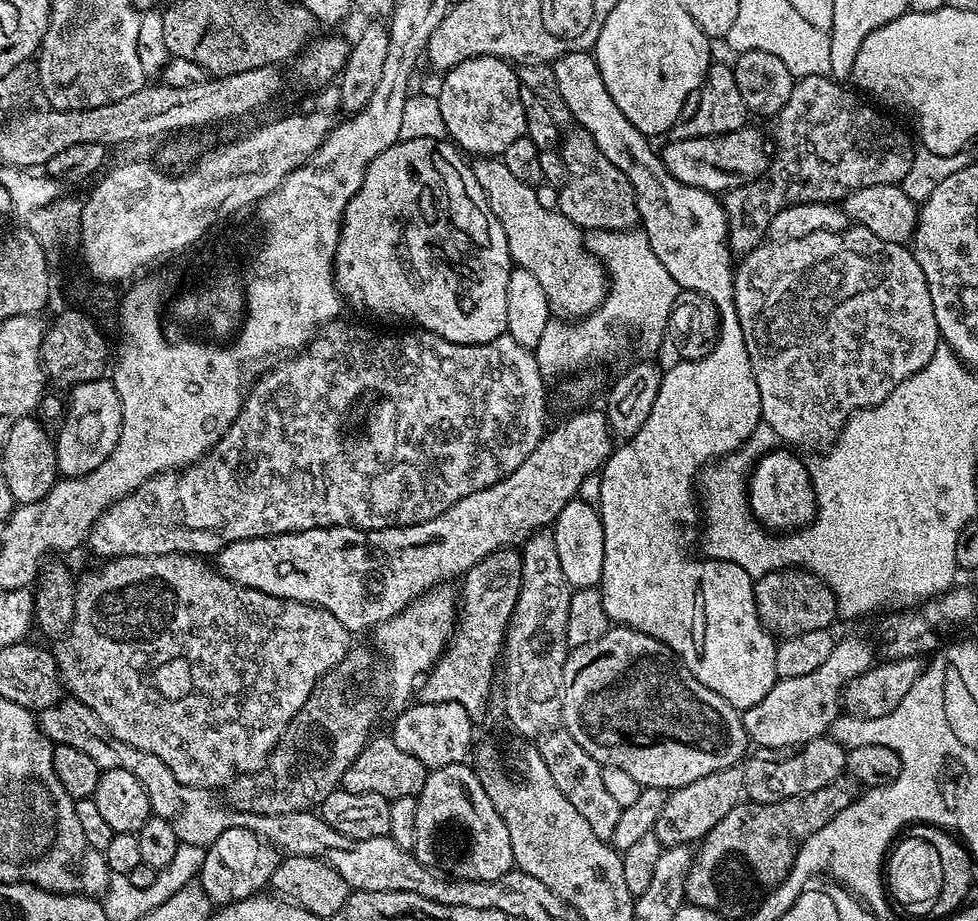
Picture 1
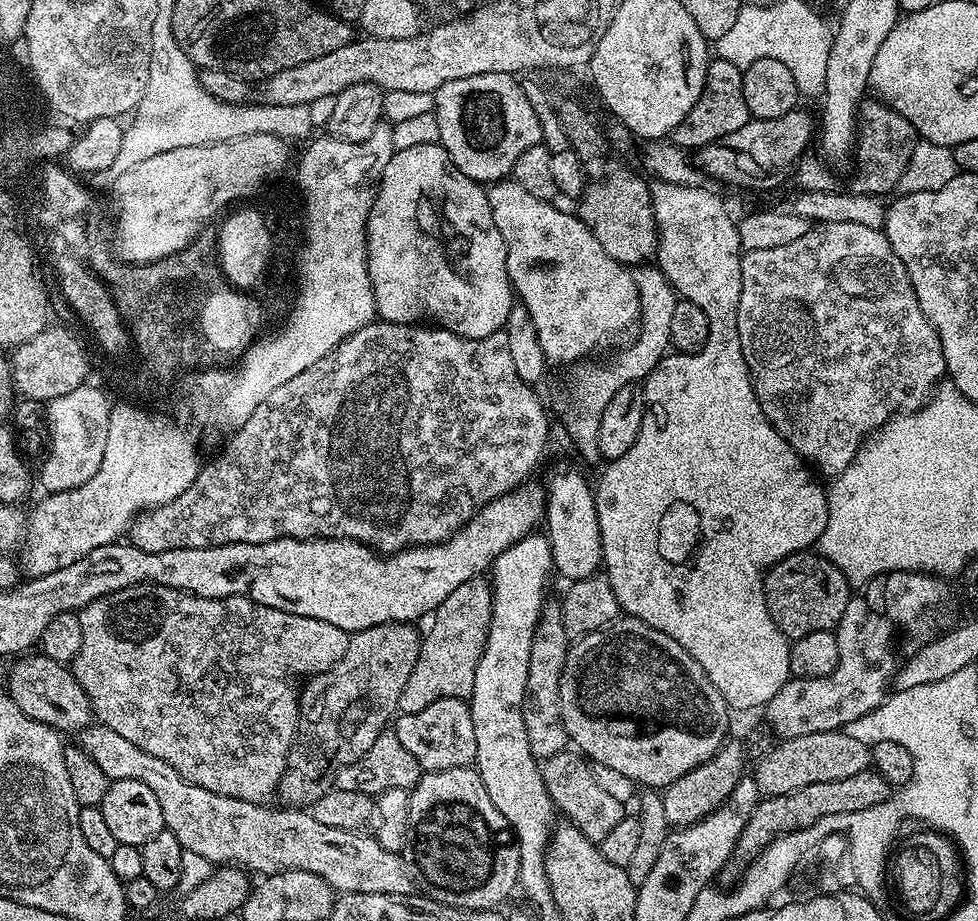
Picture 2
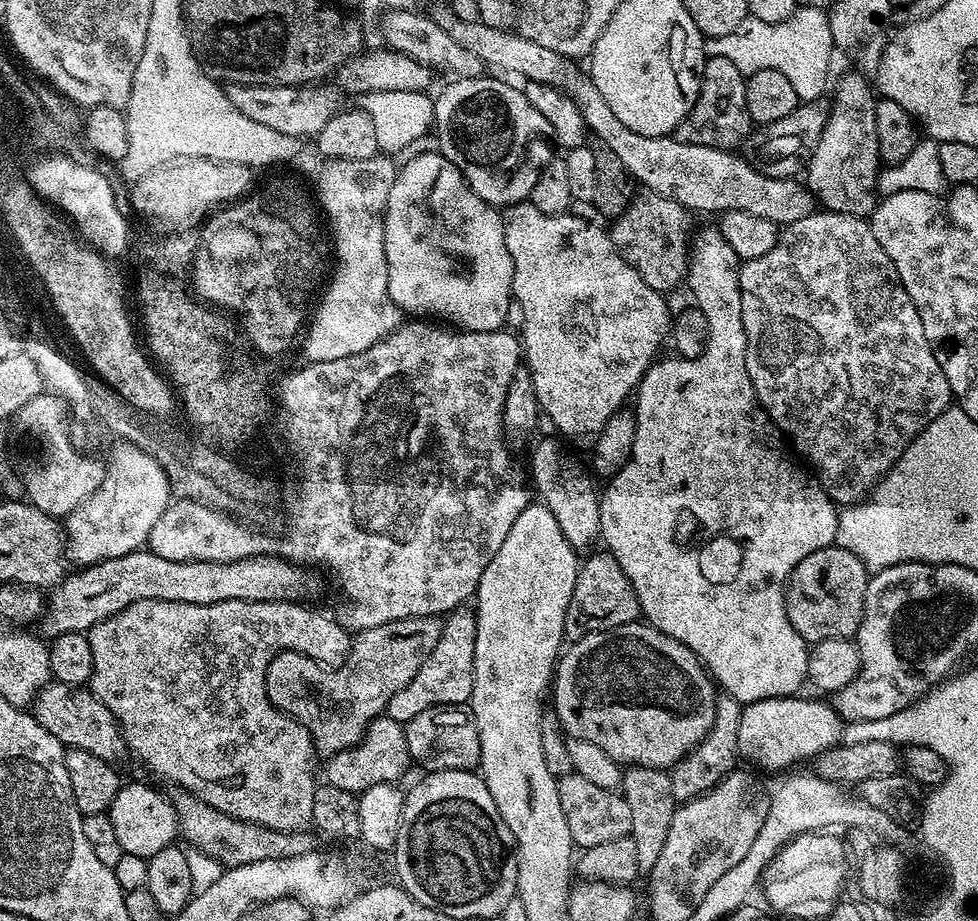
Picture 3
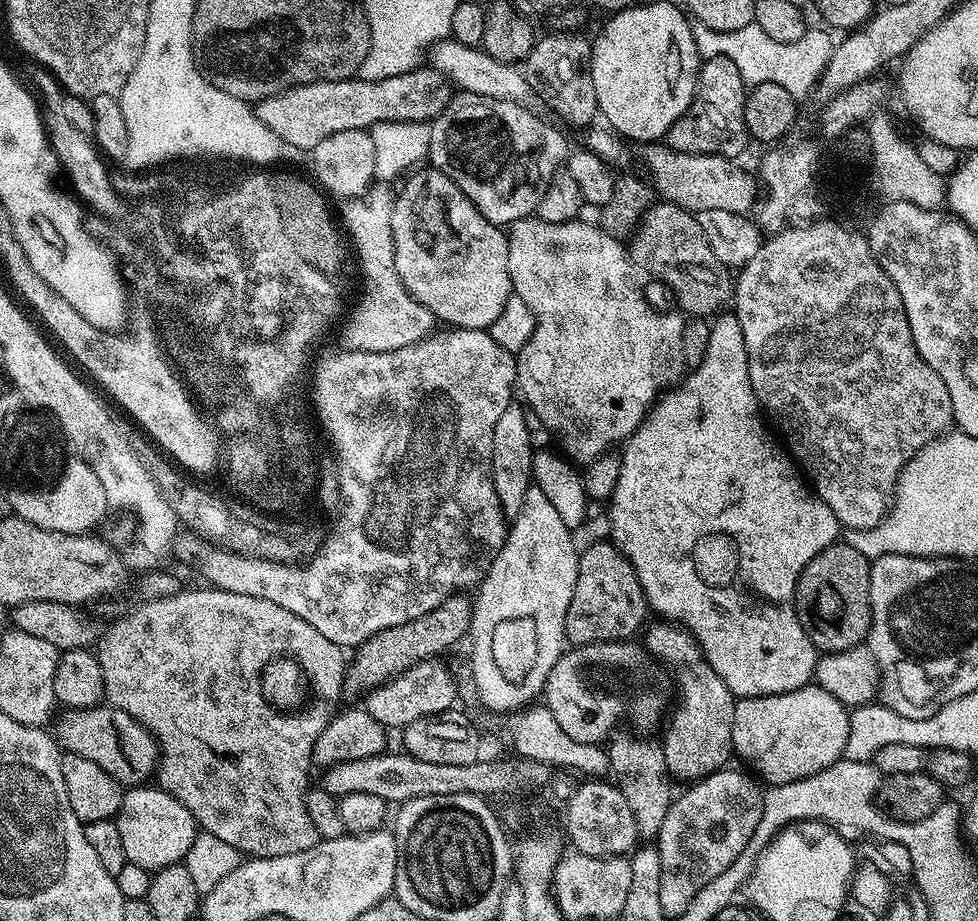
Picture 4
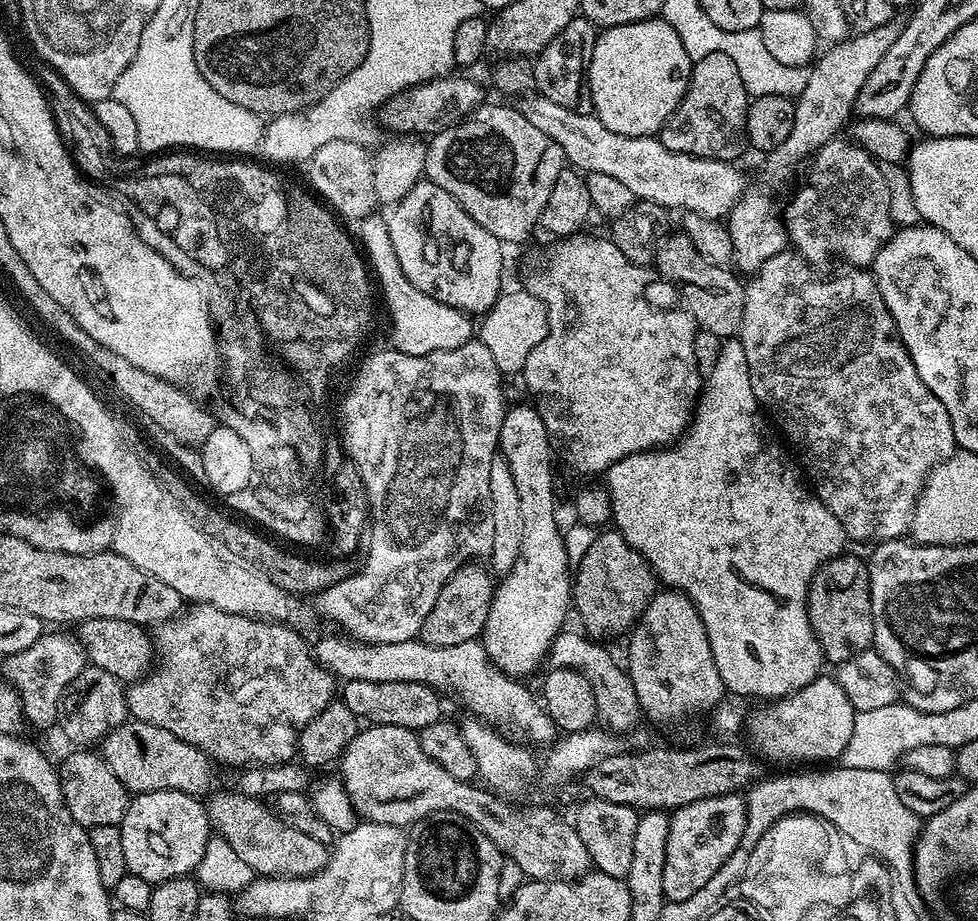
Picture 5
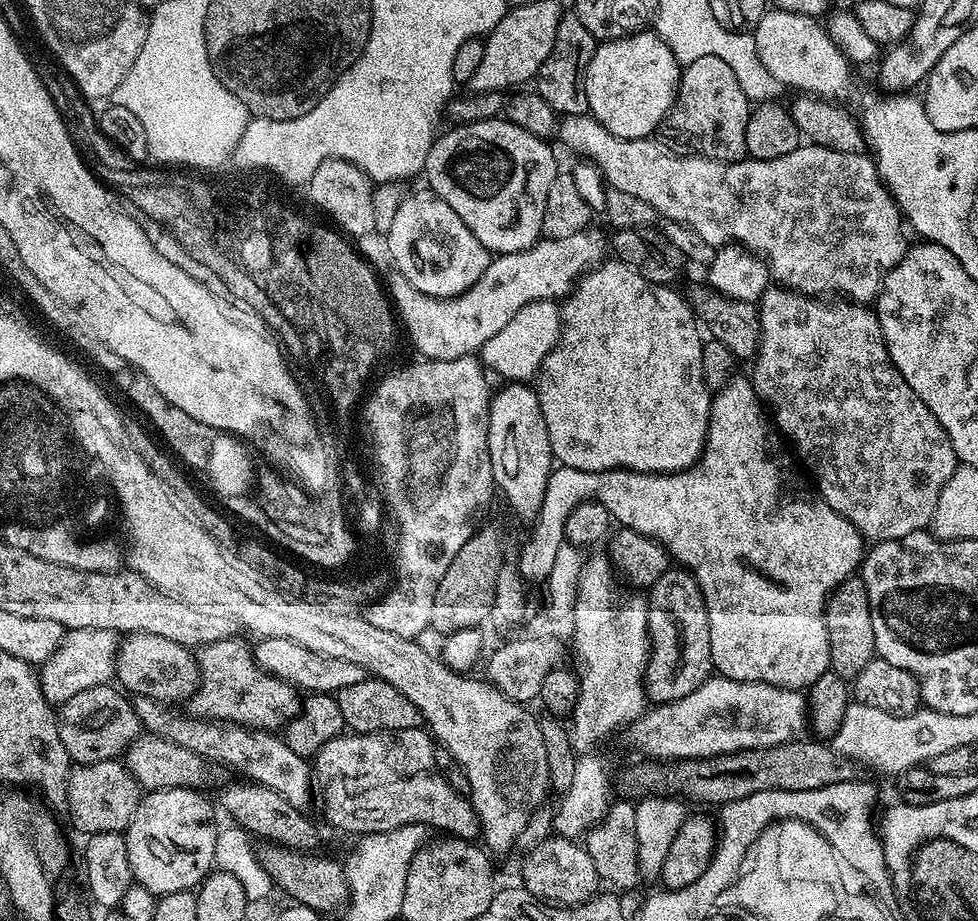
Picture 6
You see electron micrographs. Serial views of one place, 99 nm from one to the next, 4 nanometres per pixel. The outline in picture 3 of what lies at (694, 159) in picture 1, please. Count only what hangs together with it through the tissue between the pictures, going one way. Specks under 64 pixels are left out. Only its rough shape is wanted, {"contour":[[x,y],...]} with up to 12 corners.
{"contour":[[805,100],[749,132],[743,158],[775,180],[799,177],[832,104]]}

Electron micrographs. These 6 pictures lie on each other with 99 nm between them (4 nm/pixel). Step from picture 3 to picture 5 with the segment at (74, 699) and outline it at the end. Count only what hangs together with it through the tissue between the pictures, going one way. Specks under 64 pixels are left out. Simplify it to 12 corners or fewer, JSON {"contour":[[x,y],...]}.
{"contour":[[129,718],[98,751],[129,793],[204,798],[214,761],[162,726]]}

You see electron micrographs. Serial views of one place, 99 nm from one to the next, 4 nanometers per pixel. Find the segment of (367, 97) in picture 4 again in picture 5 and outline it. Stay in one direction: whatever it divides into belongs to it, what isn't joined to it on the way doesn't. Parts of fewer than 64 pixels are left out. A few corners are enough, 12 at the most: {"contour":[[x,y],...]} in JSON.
{"contour":[[457,74],[400,92],[378,110],[400,136],[433,136],[486,100]]}

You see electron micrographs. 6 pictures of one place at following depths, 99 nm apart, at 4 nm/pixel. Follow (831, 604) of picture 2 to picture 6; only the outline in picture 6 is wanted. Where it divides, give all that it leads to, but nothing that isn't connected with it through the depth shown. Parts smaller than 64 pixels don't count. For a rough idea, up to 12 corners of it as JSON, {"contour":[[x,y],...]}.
{"contour":[[859,575],[828,596],[830,671],[847,682],[877,659]]}

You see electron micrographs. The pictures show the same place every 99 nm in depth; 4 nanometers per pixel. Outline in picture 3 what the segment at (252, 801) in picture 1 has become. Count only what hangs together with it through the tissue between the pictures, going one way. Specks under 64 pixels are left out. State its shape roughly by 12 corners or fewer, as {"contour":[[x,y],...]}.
{"contour":[[438,616],[352,636],[341,668],[301,652],[264,689],[327,758],[352,748],[442,638]]}

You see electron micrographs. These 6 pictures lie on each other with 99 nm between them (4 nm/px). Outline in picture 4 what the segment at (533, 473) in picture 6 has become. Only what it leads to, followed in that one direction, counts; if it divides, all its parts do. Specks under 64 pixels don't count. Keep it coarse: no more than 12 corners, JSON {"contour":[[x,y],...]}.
{"contour":[[537,486],[474,592],[472,684],[543,693],[580,552]]}

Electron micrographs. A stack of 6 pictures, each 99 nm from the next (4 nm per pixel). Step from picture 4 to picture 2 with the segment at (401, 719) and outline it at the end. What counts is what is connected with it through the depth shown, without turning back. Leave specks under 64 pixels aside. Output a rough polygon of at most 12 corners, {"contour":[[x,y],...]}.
{"contour":[[492,585],[436,608],[399,711],[464,700],[490,634]]}

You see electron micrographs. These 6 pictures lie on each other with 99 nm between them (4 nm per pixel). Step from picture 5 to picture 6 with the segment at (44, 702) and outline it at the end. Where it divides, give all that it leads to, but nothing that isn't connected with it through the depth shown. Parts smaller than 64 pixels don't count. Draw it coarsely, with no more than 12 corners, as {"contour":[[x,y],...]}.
{"contour":[[74,628],[39,665],[59,706],[116,675],[121,637]]}

